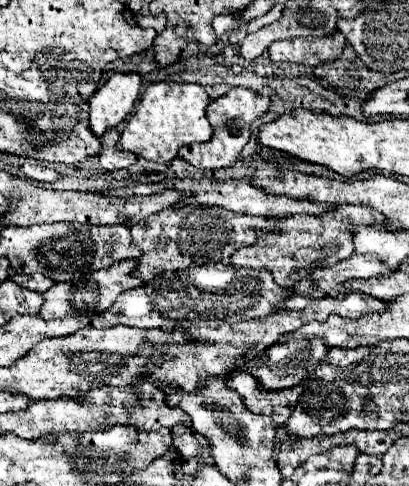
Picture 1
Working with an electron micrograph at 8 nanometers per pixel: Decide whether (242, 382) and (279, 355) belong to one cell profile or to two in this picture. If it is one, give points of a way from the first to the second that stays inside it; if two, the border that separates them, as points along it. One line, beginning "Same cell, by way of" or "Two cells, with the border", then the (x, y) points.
Two cells, with the border (248, 373), (256, 377), (257, 382), (260, 382), (261, 388), (267, 390), (279, 391), (280, 389), (295, 388), (296, 385), (301, 384)

